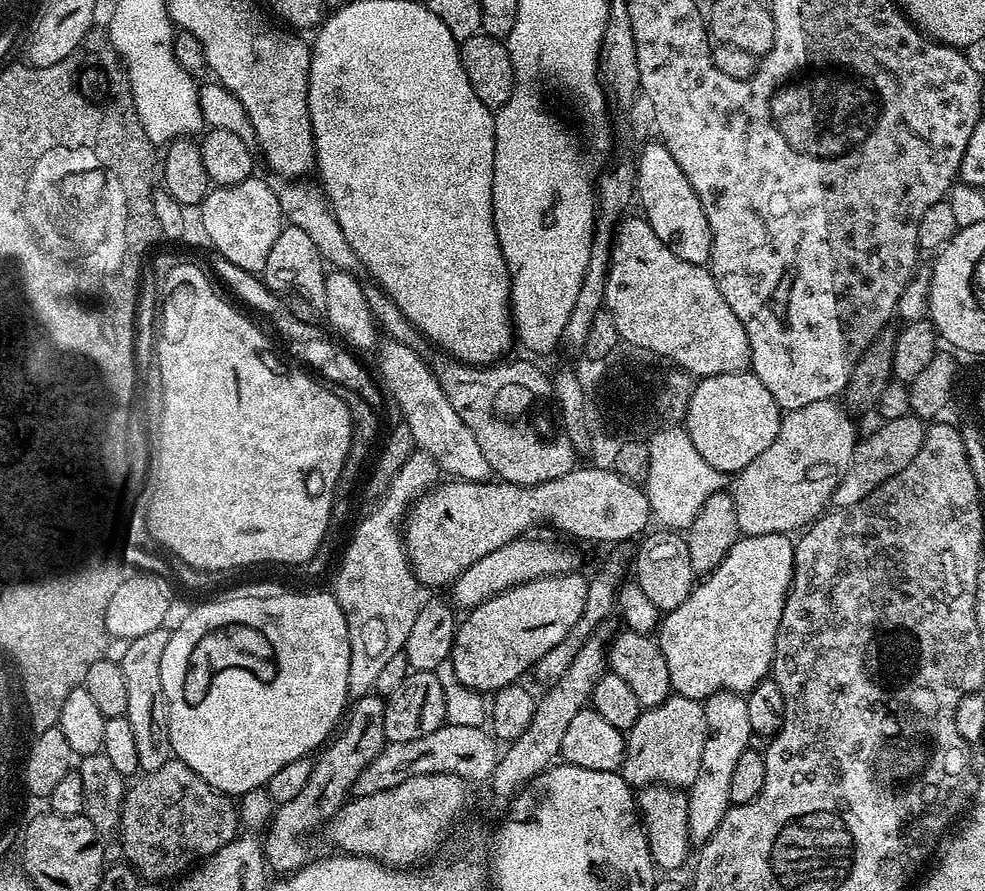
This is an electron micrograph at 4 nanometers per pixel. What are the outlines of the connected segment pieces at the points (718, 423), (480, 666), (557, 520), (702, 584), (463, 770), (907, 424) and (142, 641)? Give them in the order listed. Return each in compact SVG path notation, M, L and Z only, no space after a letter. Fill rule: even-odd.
M746 371L697 379L682 424L695 449L714 470L738 474L774 442L781 419L782 409L770 398L770 390Z
M580 574L547 576L508 588L471 609L465 615L468 617L459 621L452 643L450 659L458 682L481 694L494 694L499 688L517 683L521 679L520 675L523 672L525 675L550 649L558 646L558 642L562 642L562 638L570 634L570 626L574 626L574 622L582 618L582 606L586 606L587 589L588 580L580 577Z
M576 466L553 481L528 487L455 478L444 481L445 484L437 483L415 500L402 528L412 572L425 589L451 585L467 568L474 566L478 558L486 558L486 554L506 546L511 540L531 533L528 531L539 524L548 523L580 540L616 544L619 540L639 537L653 519L645 489L631 484L608 466Z
M758 534L736 540L720 565L693 587L686 602L663 617L658 639L666 667L670 669L673 693L699 701L713 692L747 694L753 684L769 675L770 653L776 645L776 625L782 618L786 589L792 581L793 547L793 541L785 534Z
M445 722L441 728L434 730L434 734L426 734L426 738L414 738L414 742L402 742L401 744L385 743L378 758L374 758L374 762L370 762L370 766L366 766L362 774L358 774L354 789L355 795L369 796L378 790L390 790L406 778L421 776L424 774L424 768L436 768L439 772L452 772L468 782L468 740L484 740L488 735L489 733L483 727L456 726ZM416 744L424 744L424 752L428 752L428 756L416 756L416 752L412 752ZM440 744L448 744L448 748L452 748L452 752L448 752L448 760L444 760L444 752L440 752Z
M907 414L893 420L885 420L880 426L877 432L870 433L865 440L863 437L857 443L850 458L850 466L844 471L844 476L832 495L830 504L833 509L849 508L862 502L862 498L870 495L879 484L886 483L890 478L894 478L894 474L906 470L906 466L914 462L918 450L922 450L926 424L919 416Z
M167 627L150 630L150 634L142 634L142 638L127 641L123 645L124 653L118 656L122 675L126 678L126 716L130 722L130 730L134 730L134 747L138 749L138 766L141 773L153 772L158 770L158 766L166 766L166 762L174 756L168 729L168 710L162 690L162 654L166 654L166 642L170 642L171 637L171 631Z

